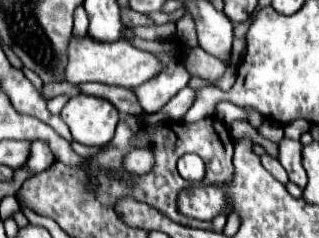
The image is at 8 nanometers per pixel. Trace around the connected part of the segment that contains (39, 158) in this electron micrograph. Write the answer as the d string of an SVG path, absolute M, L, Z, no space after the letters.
M37 141L37 143L31 143L31 153L29 153L29 157L27 157L27 161L25 161L25 165L21 169L31 171L31 173L41 173L53 161L55 161L55 157L53 157L51 149L47 149L41 141Z

